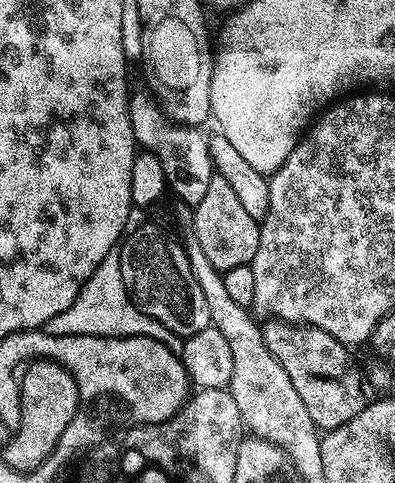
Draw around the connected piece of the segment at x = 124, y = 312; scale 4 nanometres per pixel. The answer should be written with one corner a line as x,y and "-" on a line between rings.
112,252
97,264
97,268
83,282
82,288
77,292
77,300
61,312
61,316
53,316
45,327
46,333
55,338
65,336
106,336
109,338
124,338
125,336
149,336
158,342
168,344
176,341
173,332
169,332
157,320
153,320
144,310
136,306
130,292
125,288
125,280
121,276
121,264
118,253

